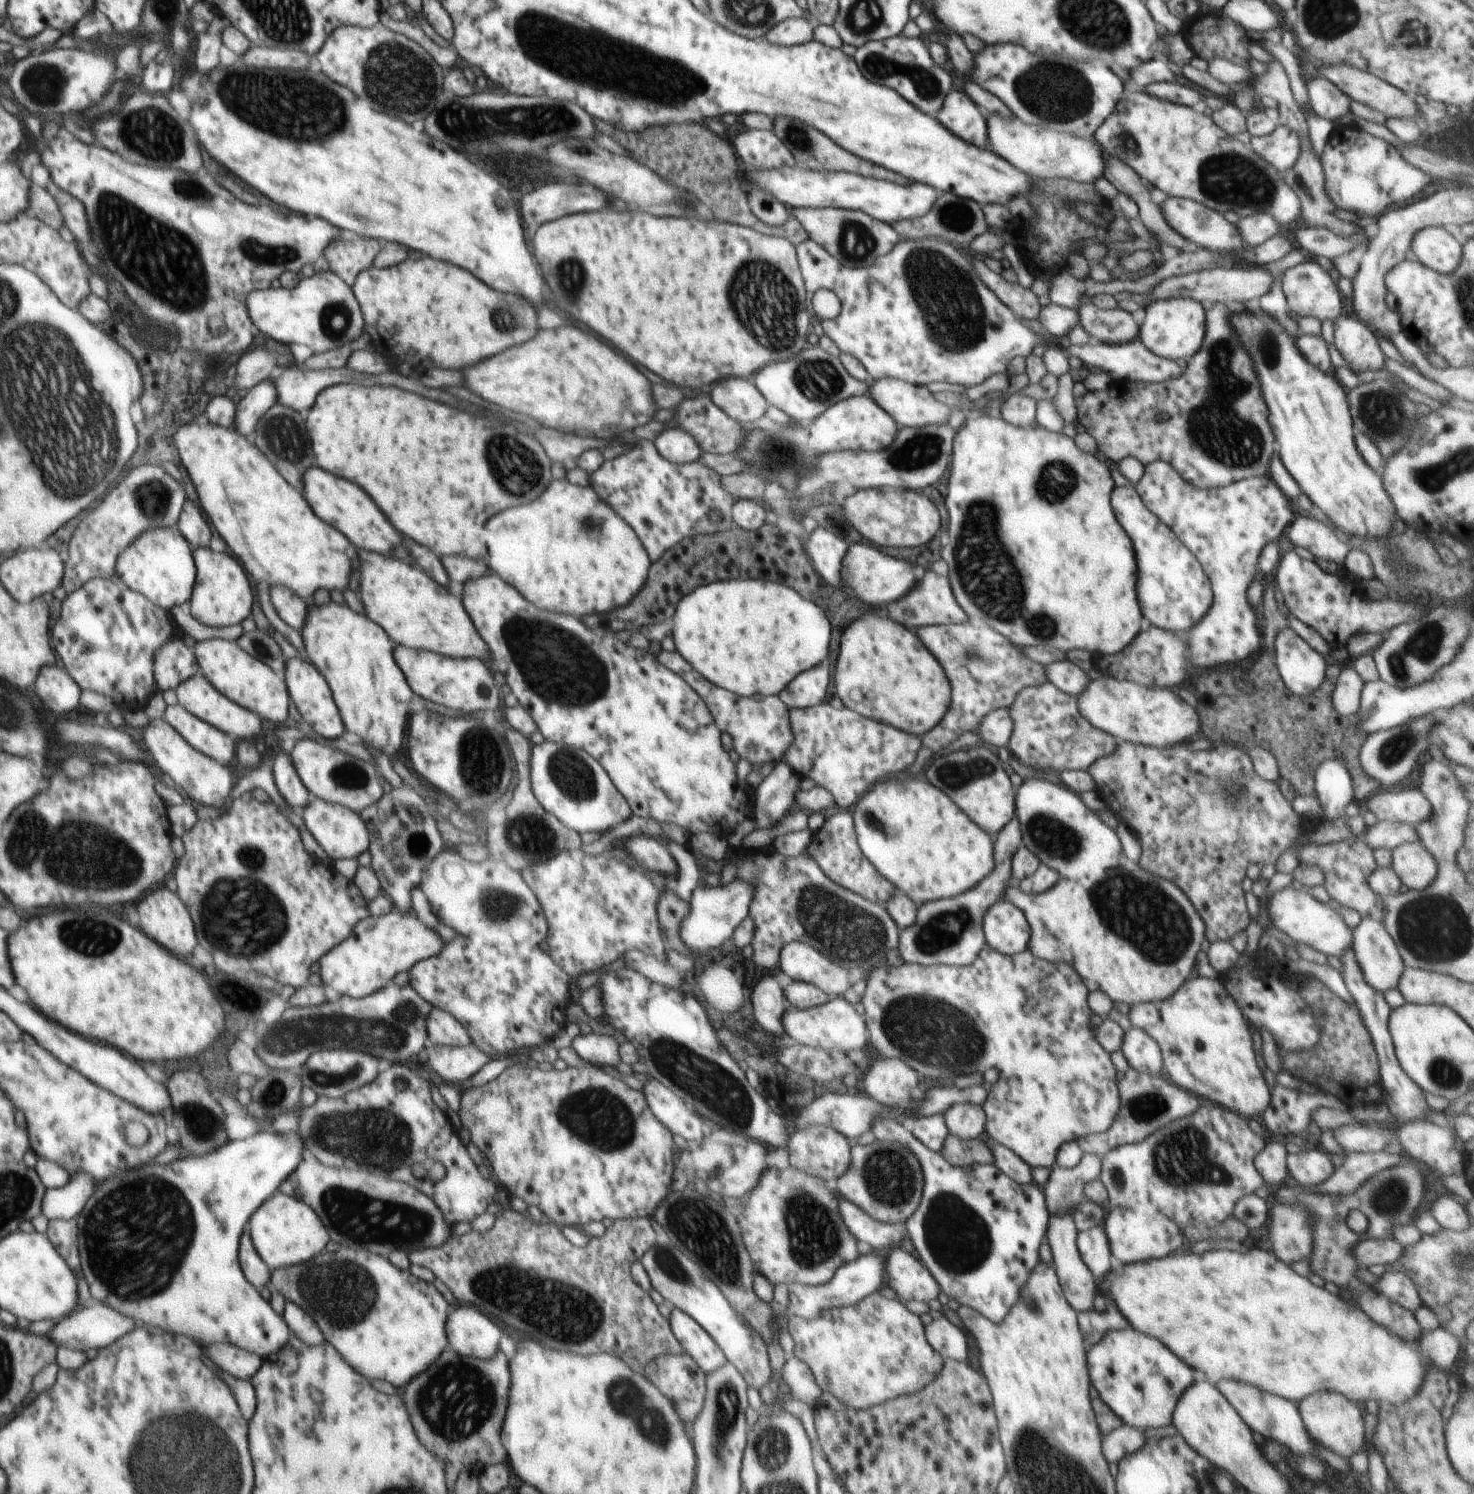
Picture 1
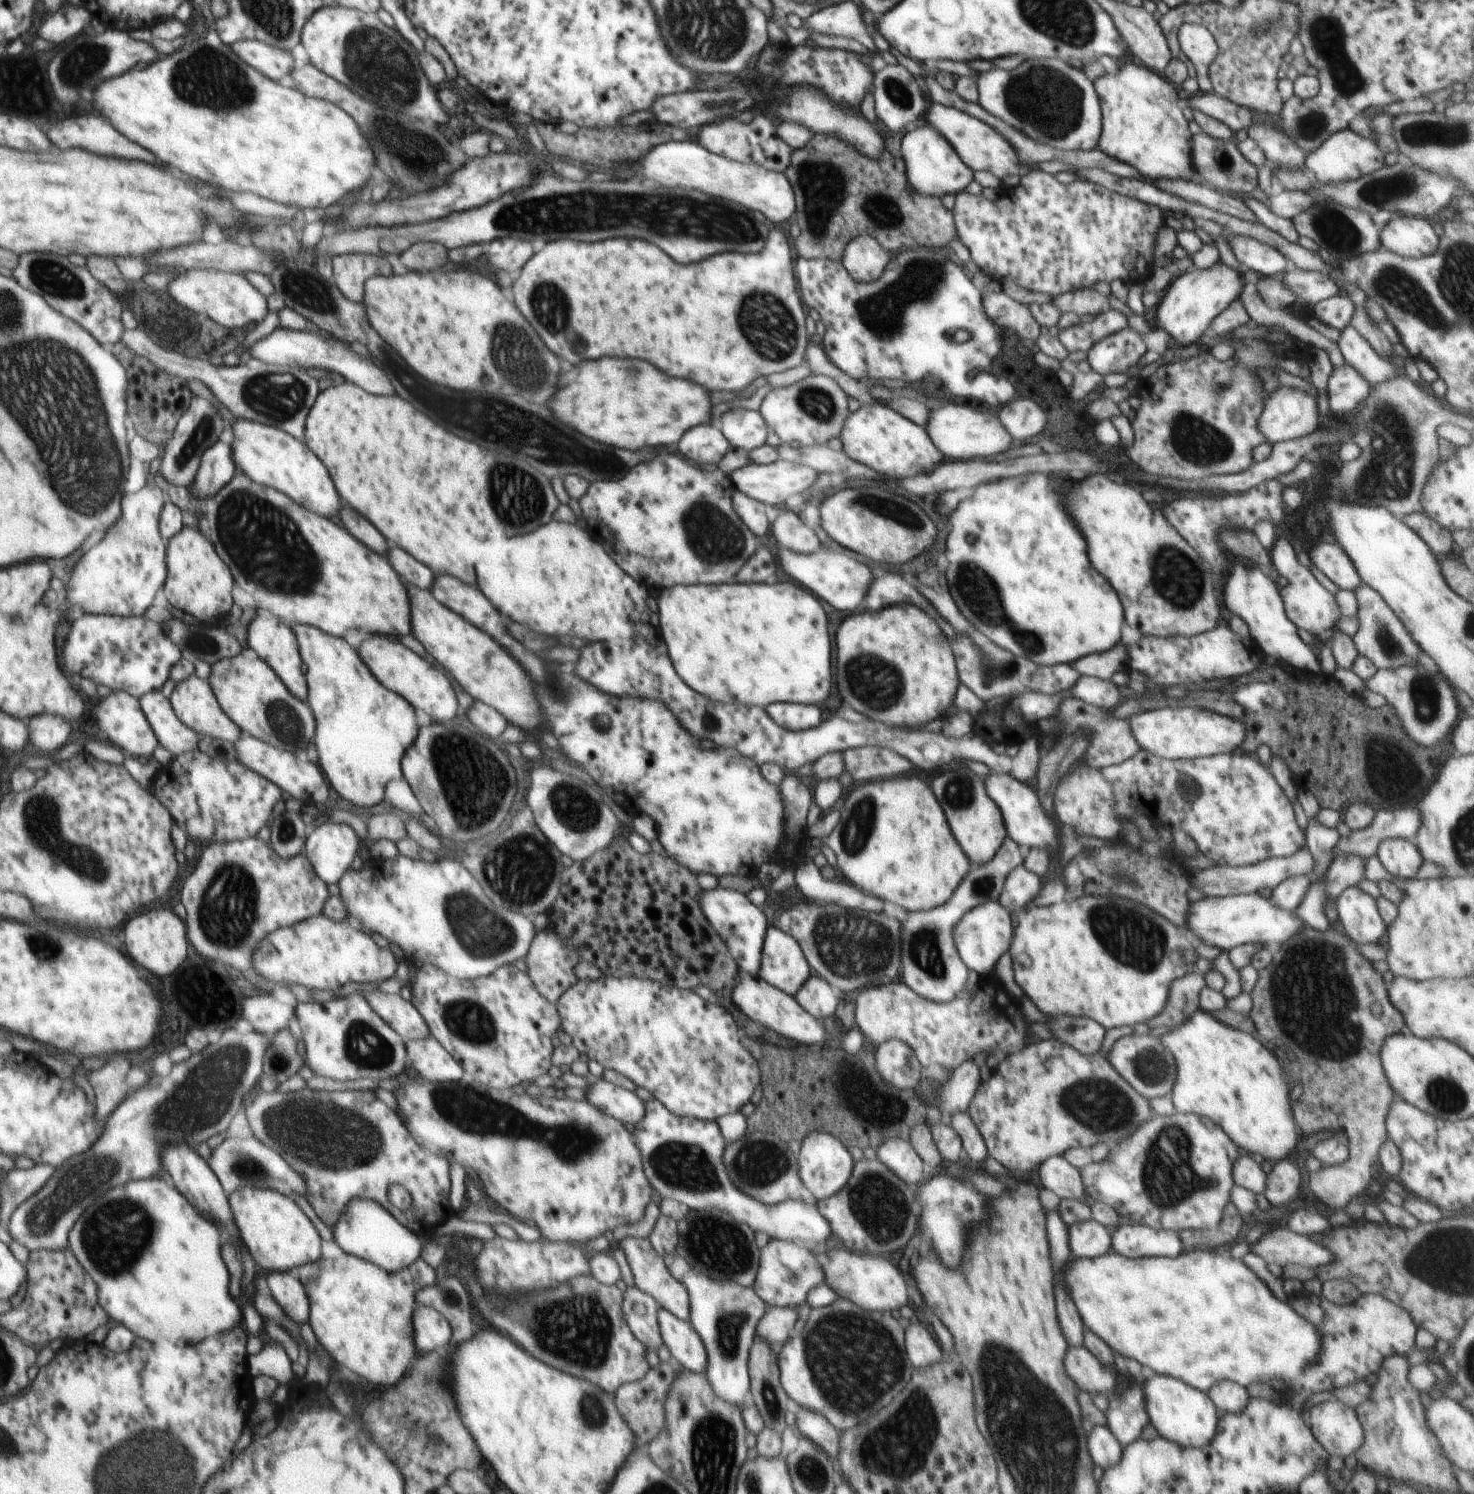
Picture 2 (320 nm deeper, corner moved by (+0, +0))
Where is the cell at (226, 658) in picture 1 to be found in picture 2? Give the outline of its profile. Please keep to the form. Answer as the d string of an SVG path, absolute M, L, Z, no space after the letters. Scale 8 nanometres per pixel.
M250 648L214 663L208 680L220 708L234 724L241 727L242 732L294 754L297 749L306 750L309 744L314 743L315 716L308 702L295 697L269 663Z

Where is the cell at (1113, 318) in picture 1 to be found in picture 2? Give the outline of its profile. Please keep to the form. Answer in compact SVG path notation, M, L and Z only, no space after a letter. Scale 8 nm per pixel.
M1128 326L1097 342L1087 352L1091 370L1104 377L1106 374L1128 372L1129 368L1138 365L1147 352L1146 343L1140 335Z

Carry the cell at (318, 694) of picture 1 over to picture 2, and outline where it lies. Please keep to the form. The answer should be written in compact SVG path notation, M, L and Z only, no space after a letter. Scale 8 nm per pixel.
M258 612L256 617L250 621L246 636L250 650L269 663L270 668L282 679L283 684L286 685L286 688L295 697L306 701L307 680L305 675L302 674L302 659L299 653L299 644L291 626L286 626L274 615L270 616L266 612Z

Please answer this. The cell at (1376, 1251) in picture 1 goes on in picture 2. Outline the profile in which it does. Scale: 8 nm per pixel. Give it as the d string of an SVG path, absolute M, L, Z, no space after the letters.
M1278 1228L1263 1234L1258 1242L1248 1245L1251 1252L1263 1258L1267 1264L1274 1262L1274 1264L1280 1264L1282 1267L1287 1264L1296 1264L1296 1266L1316 1268L1329 1263L1333 1259L1333 1253L1314 1242L1311 1236L1299 1235L1286 1228Z

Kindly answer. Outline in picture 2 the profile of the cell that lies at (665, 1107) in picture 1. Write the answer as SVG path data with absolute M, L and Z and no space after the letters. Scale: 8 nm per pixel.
M604 1076L590 1077L585 1088L585 1099L604 1114L632 1128L644 1116L645 1102L621 1086L608 1082Z

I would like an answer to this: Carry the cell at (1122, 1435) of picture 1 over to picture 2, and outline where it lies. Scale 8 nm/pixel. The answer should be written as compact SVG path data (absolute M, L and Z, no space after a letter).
M1097 1425L1094 1427L1088 1434L1087 1442L1087 1449L1094 1464L1103 1469L1118 1464L1123 1453L1123 1446L1116 1440L1107 1426Z

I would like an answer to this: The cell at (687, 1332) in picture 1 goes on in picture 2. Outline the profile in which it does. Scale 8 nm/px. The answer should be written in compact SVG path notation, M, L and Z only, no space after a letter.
M660 1306L655 1318L663 1344L670 1350L672 1360L686 1370L695 1373L706 1372L707 1352L691 1322L674 1316Z

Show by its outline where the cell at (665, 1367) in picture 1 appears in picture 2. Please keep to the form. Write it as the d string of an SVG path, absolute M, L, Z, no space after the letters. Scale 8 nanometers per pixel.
M673 1360L659 1363L655 1368L650 1369L644 1378L620 1385L613 1394L619 1415L634 1432L636 1446L646 1446L654 1436L658 1436L658 1430L664 1426L664 1399L677 1370L678 1364Z

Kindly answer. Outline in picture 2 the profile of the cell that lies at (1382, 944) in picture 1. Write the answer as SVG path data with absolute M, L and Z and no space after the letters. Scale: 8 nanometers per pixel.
M1352 885L1343 890L1335 900L1335 909L1339 919L1338 924L1350 940L1362 943L1381 943L1380 938L1388 927L1380 916L1376 899L1362 891L1357 885Z

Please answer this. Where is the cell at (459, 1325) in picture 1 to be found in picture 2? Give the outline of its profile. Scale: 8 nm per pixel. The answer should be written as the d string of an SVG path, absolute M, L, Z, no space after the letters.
M416 1306L414 1310L414 1344L420 1352L432 1352L448 1344L452 1330L442 1314L432 1308Z

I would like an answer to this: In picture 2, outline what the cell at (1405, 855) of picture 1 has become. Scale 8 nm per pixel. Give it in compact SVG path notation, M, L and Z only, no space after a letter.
M1405 838L1383 840L1377 848L1382 866L1398 881L1412 879L1424 862L1417 846Z

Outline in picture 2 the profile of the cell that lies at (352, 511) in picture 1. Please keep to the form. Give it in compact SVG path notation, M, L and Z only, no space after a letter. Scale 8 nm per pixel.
M242 417L235 418L231 427L234 435L231 457L238 472L245 473L255 483L283 492L313 513L324 517L338 514L340 500L328 476L328 470L303 441L276 426Z

